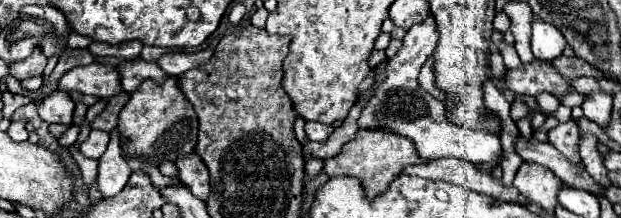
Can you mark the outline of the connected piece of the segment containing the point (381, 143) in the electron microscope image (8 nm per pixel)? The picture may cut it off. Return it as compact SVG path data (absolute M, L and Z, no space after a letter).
M358 130L356 138L350 140L346 146L342 146L338 156L324 162L324 172L330 178L334 176L358 178L362 188L366 188L366 196L372 200L378 194L386 192L388 184L402 172L406 164L420 164L420 162L426 162L426 160L418 160L418 154L414 152L414 144L410 144L410 140L402 140L402 136L390 136L390 132Z

